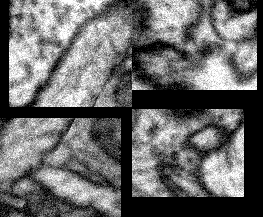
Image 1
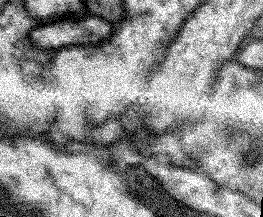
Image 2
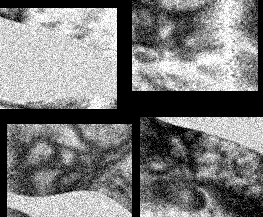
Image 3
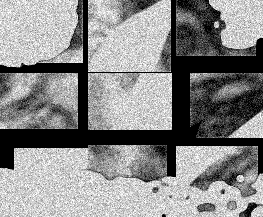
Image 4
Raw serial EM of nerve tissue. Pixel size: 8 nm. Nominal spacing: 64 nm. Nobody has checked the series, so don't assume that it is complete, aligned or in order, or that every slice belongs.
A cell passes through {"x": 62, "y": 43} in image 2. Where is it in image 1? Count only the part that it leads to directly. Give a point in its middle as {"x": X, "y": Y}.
{"x": 210, "y": 137}

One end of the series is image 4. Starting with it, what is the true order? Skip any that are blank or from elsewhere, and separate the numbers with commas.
4, 1, 2, 3

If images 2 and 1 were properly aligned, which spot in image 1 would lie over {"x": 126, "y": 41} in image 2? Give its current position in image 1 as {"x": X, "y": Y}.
{"x": 25, "y": 59}

